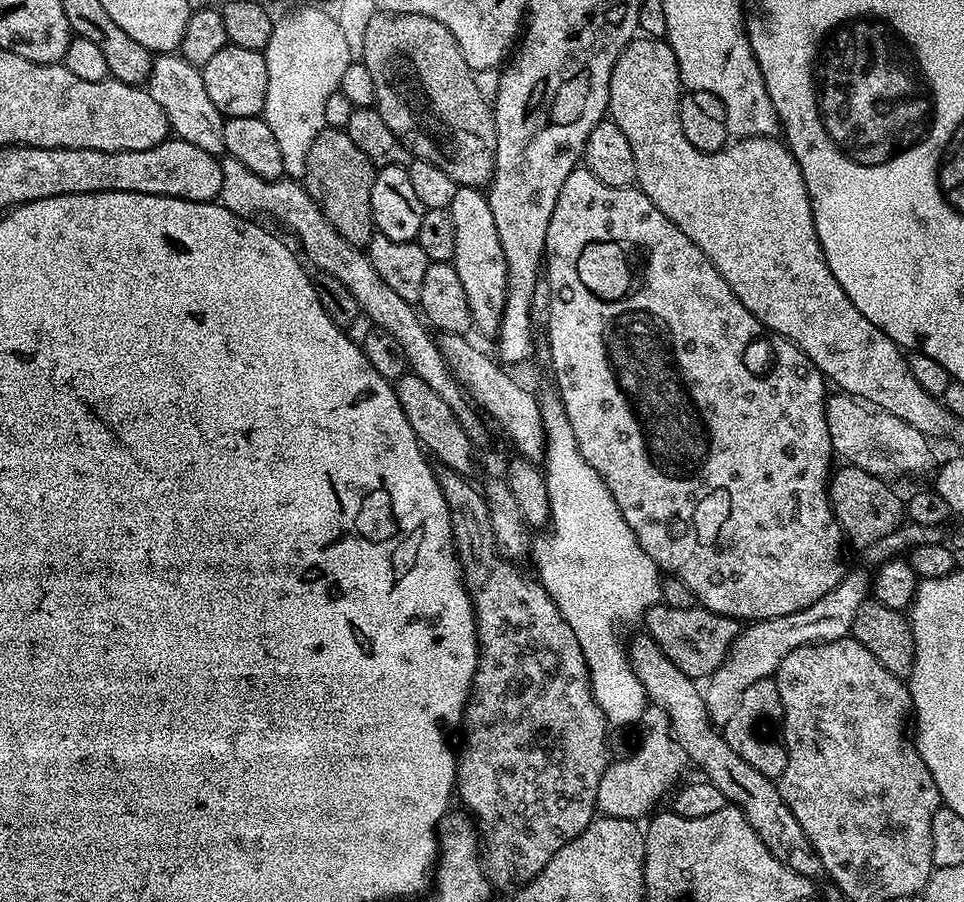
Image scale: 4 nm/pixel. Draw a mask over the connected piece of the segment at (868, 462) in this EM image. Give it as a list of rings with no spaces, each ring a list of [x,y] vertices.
[[[832,394],[826,400],[826,424],[830,430],[832,451],[841,461],[853,464],[875,476],[916,476],[932,464],[929,437],[924,436],[910,422],[894,418],[886,410],[847,394]]]

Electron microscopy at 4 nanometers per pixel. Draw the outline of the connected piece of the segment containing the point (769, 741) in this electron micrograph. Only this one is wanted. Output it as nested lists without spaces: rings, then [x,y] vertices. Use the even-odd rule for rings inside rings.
[[[769,678],[762,682],[754,682],[754,686],[747,688],[742,693],[742,702],[730,718],[728,724],[723,725],[722,735],[742,758],[754,766],[759,773],[772,781],[779,781],[781,774],[786,770],[788,749],[782,739],[782,725],[784,722],[784,707],[782,698],[778,694],[775,679]]]

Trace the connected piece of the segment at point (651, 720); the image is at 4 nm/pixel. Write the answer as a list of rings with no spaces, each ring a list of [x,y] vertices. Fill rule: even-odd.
[[[645,708],[642,727],[644,737],[641,738],[640,744],[638,740],[638,747],[632,755],[625,760],[612,760],[606,774],[602,776],[602,782],[598,784],[596,806],[603,815],[635,821],[639,821],[640,816],[647,817],[657,807],[655,804],[673,791],[677,783],[675,780],[679,778],[684,764],[686,765],[684,752],[672,737],[672,723],[663,708]]]

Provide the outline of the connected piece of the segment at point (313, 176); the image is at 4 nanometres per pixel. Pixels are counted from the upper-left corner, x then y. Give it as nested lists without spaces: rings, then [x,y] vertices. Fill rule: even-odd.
[[[324,127],[314,138],[310,146],[310,154],[306,154],[306,170],[302,183],[310,198],[326,214],[326,222],[346,238],[346,242],[357,246],[367,246],[374,235],[372,211],[370,210],[370,190],[374,186],[377,169],[354,146],[354,138],[350,138],[347,130]]]

